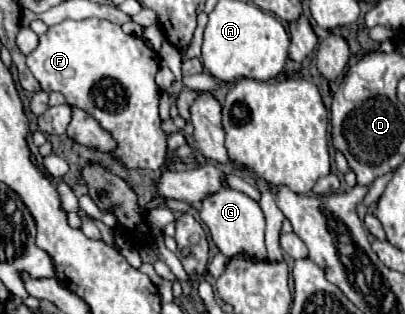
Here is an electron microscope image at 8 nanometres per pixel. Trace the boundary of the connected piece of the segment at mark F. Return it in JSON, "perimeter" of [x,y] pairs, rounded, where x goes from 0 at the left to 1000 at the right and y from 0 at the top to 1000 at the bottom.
{"perimeter":[[[212,57],[198,70],[158,64],[138,83],[123,83],[119,102],[99,115],[94,153],[79,172],[69,172],[69,217],[99,261],[104,287],[153,293],[173,338],[217,357],[252,395],[257,414],[267,414],[286,439],[291,452],[286,497],[296,522],[306,522],[311,535],[390,541],[410,516],[415,497],[410,427],[395,408],[395,369],[390,369],[395,280],[380,261],[380,242],[395,217],[390,172],[370,159],[351,121],[306,108],[301,89],[272,64],[247,64],[247,57]]]}

